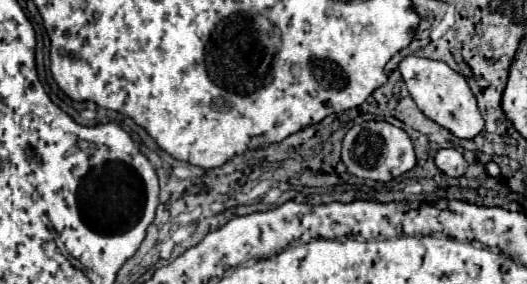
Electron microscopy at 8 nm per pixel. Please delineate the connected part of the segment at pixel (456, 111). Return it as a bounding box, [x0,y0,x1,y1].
[401,56,485,140]

